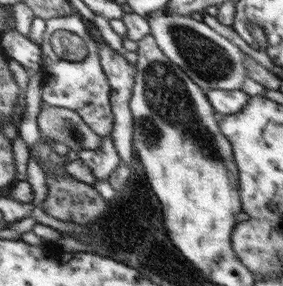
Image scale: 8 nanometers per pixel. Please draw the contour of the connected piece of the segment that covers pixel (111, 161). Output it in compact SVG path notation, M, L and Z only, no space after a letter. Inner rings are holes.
M112 135L104 136L99 148L83 149L77 155L84 165L89 166L97 181L109 180L121 162Z

